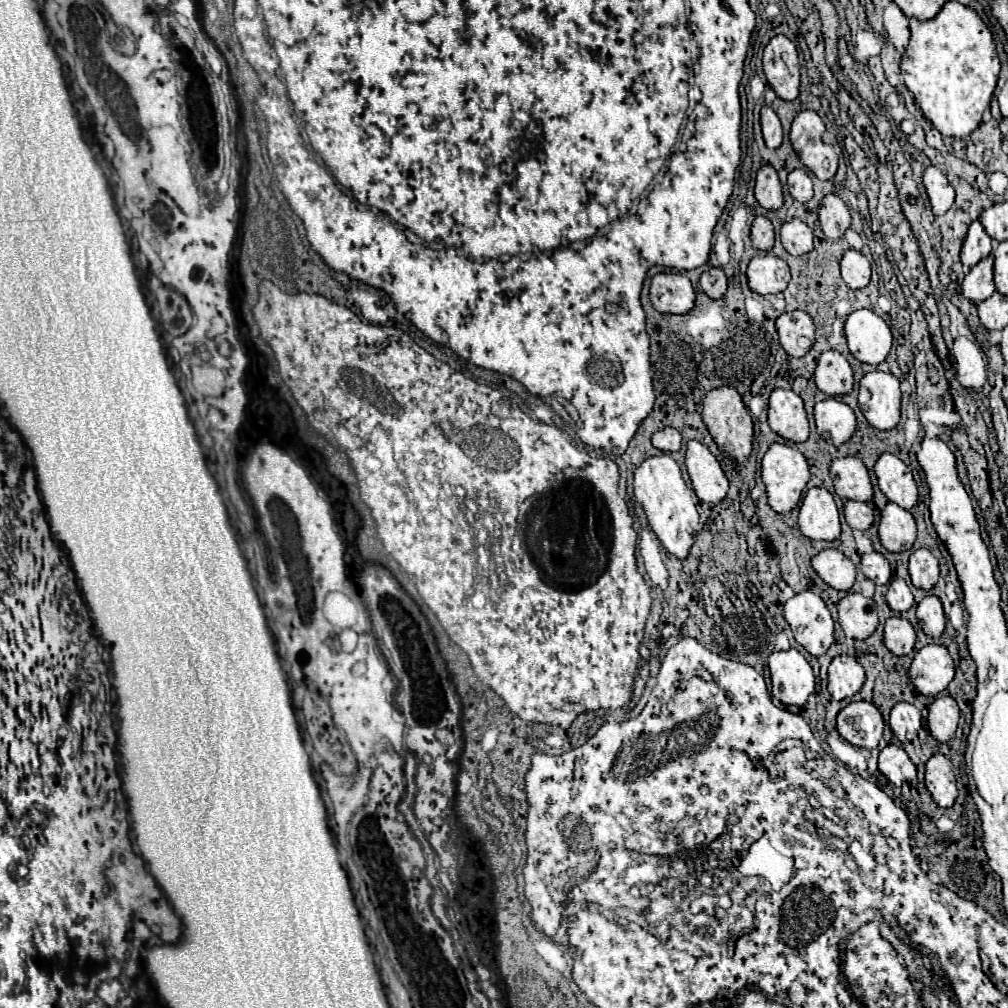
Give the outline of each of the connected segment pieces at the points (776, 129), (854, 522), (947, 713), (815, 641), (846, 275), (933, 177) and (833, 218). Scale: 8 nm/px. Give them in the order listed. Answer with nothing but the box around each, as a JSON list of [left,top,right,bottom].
[[760,105,784,149],[844,501,874,531],[928,697,960,743],[784,591,834,657],[842,251,870,289],[924,165,954,215],[818,195,852,239]]

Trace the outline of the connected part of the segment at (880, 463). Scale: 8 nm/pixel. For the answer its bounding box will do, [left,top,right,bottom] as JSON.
[874,453,918,509]

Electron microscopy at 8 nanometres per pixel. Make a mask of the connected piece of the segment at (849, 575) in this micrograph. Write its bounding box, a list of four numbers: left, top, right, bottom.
[812,549,856,591]

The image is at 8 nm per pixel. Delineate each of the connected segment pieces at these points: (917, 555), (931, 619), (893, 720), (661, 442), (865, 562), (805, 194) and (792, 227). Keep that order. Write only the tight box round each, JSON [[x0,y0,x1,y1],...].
[[908,549,940,591],[916,595,946,639],[890,703,922,743],[652,427,682,453],[860,553,892,585],[788,169,812,203],[780,219,814,255]]

